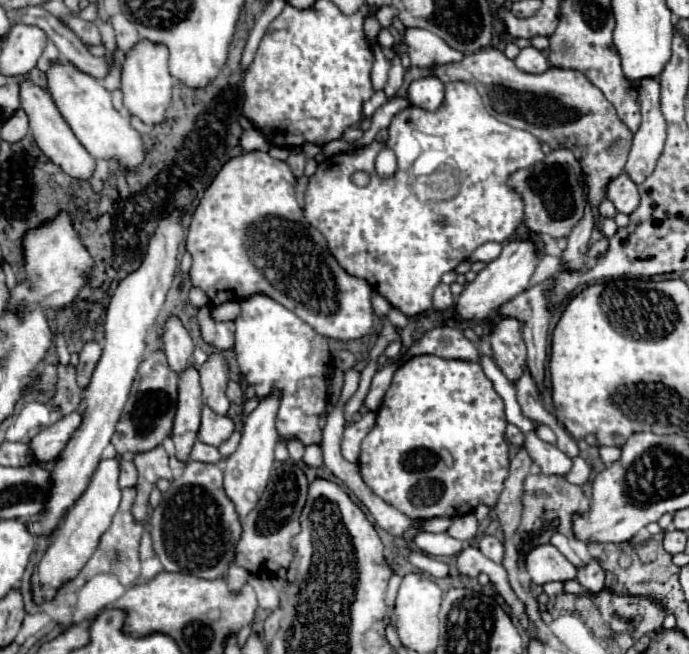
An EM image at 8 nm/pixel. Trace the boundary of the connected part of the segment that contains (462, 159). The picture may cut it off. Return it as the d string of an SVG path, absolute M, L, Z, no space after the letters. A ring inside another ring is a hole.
M450 82L446 84L445 95L444 104L436 112L410 106L394 116L389 126L392 132L388 146L394 150L394 154L402 154L402 158L398 158L398 170L394 176L380 178L376 174L374 160L380 148L374 140L370 146L346 150L320 162L314 176L310 176L304 194L304 216L316 230L324 234L328 248L338 264L348 274L366 278L372 288L376 288L392 306L402 310L406 316L426 312L432 306L432 292L440 284L442 274L454 270L462 260L468 260L468 256L478 246L492 240L504 242L516 232L516 224L522 224L524 206L518 194L506 186L506 178L520 168L530 168L542 162L544 158L538 138L526 130L512 128L490 116L484 110L482 98L474 86L466 82ZM428 148L434 152L434 156L444 158L442 164L454 164L458 168L462 190L458 190L450 202L422 202L420 198L414 198L414 190L410 190L410 154L422 154ZM358 170L370 174L370 184L364 188L352 184L352 174Z

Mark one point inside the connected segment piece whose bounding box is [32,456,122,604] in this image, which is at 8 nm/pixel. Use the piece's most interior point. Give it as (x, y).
(71, 547)

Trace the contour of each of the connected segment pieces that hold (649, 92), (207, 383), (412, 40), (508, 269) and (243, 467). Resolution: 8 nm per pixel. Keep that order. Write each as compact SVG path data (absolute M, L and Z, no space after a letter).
M658 80L642 82L640 112L642 112L642 122L638 132L634 134L634 142L626 162L626 174L636 184L642 184L644 178L652 174L666 140L666 122L660 112Z
M212 354L206 364L200 366L202 374L202 404L210 406L216 414L226 416L230 400L226 396L228 364L222 354Z
M408 28L404 42L408 46L408 56L412 60L412 66L416 68L442 66L442 64L458 62L464 58L464 54L450 50L450 46L446 46L446 42L442 42L442 38L438 38L430 30Z
M528 238L528 240L510 240L508 244L504 244L502 254L488 262L476 276L474 282L466 284L464 292L456 298L456 314L462 320L484 320L488 318L492 312L498 310L498 306L502 306L502 302L508 302L510 298L514 298L516 294L524 292L528 288L528 282L536 270L540 262L540 252L536 246L536 238Z
M272 392L248 416L248 420L242 428L242 440L240 440L236 452L224 464L224 490L226 490L228 498L234 502L240 518L248 516L248 512L258 504L264 488L268 486L270 470L274 464L274 446L278 440L278 434L274 428L276 412L278 412L278 392Z

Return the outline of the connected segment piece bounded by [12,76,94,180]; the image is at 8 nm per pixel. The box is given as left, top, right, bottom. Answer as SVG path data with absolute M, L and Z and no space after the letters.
M12 76L12 80L20 86L20 108L28 114L30 132L32 132L38 148L54 164L58 164L66 174L70 174L74 178L88 180L92 176L92 170L94 170L94 158L86 152L86 148L78 142L78 138L74 136L74 132L70 130L70 126L64 122L64 118L60 116L58 108L52 102L50 94L46 90L42 90L38 84L34 84L28 76Z

